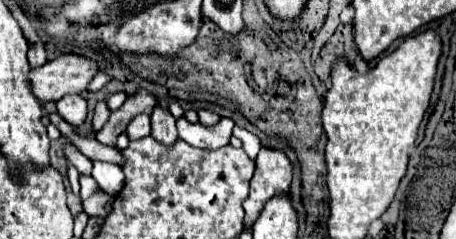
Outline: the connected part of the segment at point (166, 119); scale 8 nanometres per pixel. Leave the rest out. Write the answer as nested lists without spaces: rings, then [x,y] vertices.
[[[155,105],[153,113],[151,113],[151,135],[169,145],[173,143],[173,139],[177,139],[177,127],[175,127],[175,117],[171,115],[169,109]]]

